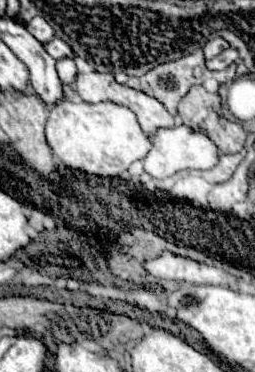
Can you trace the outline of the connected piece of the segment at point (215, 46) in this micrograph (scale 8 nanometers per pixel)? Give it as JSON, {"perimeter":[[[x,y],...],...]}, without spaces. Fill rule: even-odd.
{"perimeter":[[[215,37],[215,39],[211,39],[211,41],[205,43],[203,51],[205,51],[205,57],[207,57],[207,59],[213,59],[213,57],[217,57],[221,51],[225,51],[227,47],[229,47],[229,43],[227,43],[225,39]]]}

